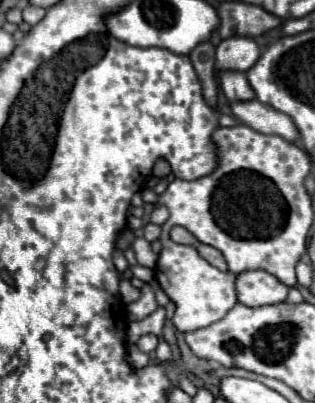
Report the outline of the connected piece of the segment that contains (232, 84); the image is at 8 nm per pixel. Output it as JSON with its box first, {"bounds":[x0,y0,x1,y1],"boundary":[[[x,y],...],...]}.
{"bounds":[219,72,255,102],"boundary":[[[219,72],[219,82],[229,102],[245,102],[255,98],[255,92],[243,72]]]}

